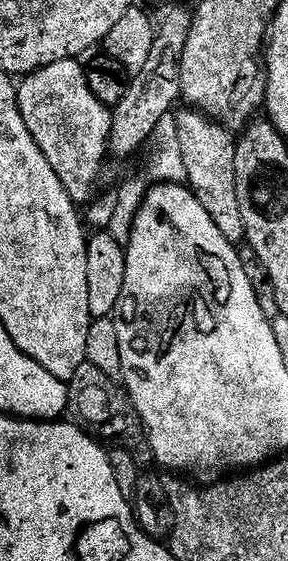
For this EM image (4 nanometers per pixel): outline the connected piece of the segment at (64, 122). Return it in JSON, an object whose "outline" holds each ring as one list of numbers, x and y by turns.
{"outline":[[77,60,54,61,40,70,32,72,31,75,23,76,22,82,16,89,18,109,22,113,22,121,26,121,26,129,30,129,30,133,34,137,34,141,38,141,42,153,46,153,46,161,50,161,50,169,54,169,54,173,58,173,58,181,62,181,66,193,77,205,83,205,87,201,92,186,100,179,100,166,104,163,104,155,106,156,110,126,109,116,94,106,84,73,85,68]]}

